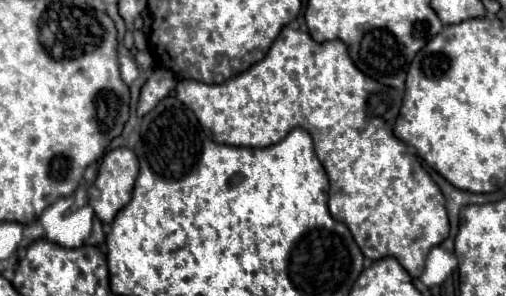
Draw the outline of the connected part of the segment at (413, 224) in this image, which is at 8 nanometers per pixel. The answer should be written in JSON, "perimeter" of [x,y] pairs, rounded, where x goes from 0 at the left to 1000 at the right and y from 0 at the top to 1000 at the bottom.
{"perimeter":[[[565,88],[542,135],[526,196],[498,216],[486,243],[443,284],[419,291],[391,270],[356,270],[348,311],[352,338],[387,385],[403,446],[435,486],[522,500],[553,480],[581,432],[609,439],[621,466],[625,520],[652,601],[652,723],[692,770],[723,872],[751,878],[759,865],[779,865],[818,939],[826,939],[838,919],[850,838],[885,804],[877,655],[838,581],[830,541],[818,520],[806,520],[806,493],[775,446],[779,392],[787,392],[794,351],[791,311],[719,257],[696,216],[688,162],[676,135],[648,135],[632,149],[617,135],[609,108]]]}

